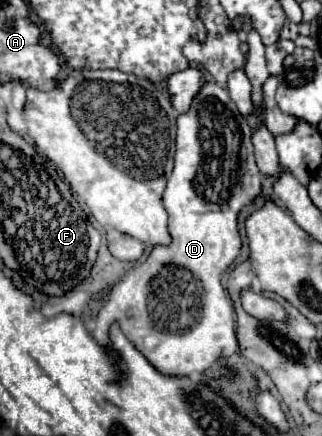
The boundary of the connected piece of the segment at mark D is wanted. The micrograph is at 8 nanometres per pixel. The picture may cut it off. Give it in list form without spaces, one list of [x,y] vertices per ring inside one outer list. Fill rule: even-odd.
[[[203,82],[199,94],[191,102],[189,112],[177,116],[175,142],[175,168],[163,194],[163,206],[169,214],[169,232],[173,242],[171,246],[155,246],[143,264],[131,268],[129,274],[111,288],[111,294],[101,312],[96,317],[86,319],[85,326],[97,344],[107,350],[107,340],[101,340],[101,332],[107,332],[111,324],[117,322],[131,344],[161,374],[183,378],[191,374],[203,374],[213,362],[239,350],[233,320],[235,310],[229,294],[225,294],[221,276],[239,256],[241,236],[237,218],[241,206],[253,202],[255,196],[261,194],[261,172],[255,166],[251,128],[247,120],[239,114],[237,106],[229,98],[229,92],[215,82]],[[205,194],[213,194],[213,202]]]

